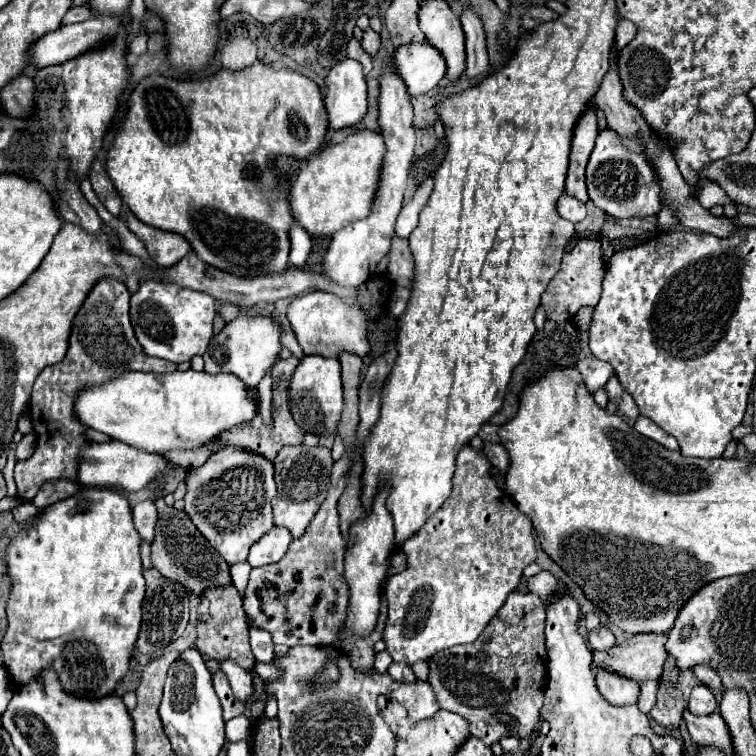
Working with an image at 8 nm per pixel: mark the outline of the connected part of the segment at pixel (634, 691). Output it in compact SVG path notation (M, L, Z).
M596 667L596 683L602 697L612 705L628 705L638 701L640 687L634 679L624 679L618 673Z

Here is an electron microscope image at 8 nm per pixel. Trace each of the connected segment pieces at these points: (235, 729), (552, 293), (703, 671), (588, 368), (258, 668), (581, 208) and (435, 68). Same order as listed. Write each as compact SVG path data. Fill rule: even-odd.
M238 715L226 721L226 739L228 741L248 741L250 739L250 721L244 715Z
M588 237L580 239L576 243L576 247L564 255L560 271L556 273L556 277L548 285L548 291L544 291L544 295L542 295L542 307L546 311L546 317L550 321L562 323L562 321L572 319L580 307L584 307L584 305L594 307L600 299L600 287L602 287L604 271L606 271L606 265L602 261L600 241L588 239Z
M696 665L696 667L692 667L692 673L696 675L696 679L702 685L708 685L712 691L722 691L720 677L716 675L716 671L712 667L708 667L708 665Z
M596 357L580 359L580 361L576 363L576 367L578 367L578 371L582 373L584 385L588 387L590 393L594 393L596 389L604 387L604 385L608 383L608 379L614 375L614 369L612 369L608 363L596 359Z
M256 662L253 671L255 671L263 680L272 680L280 676L280 670L274 662L259 663Z
M564 193L564 195L560 197L560 201L558 201L558 213L560 213L564 219L568 219L568 221L578 223L578 221L582 221L582 219L586 217L586 205L580 203L578 199L572 199L570 195Z
M428 41L398 47L394 51L394 65L410 95L432 91L446 75L446 59Z

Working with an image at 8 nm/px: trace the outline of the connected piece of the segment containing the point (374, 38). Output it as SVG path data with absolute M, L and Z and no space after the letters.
M370 27L364 29L364 35L362 35L362 41L360 41L362 49L368 53L368 55L376 55L378 47L380 47L380 35L374 33Z

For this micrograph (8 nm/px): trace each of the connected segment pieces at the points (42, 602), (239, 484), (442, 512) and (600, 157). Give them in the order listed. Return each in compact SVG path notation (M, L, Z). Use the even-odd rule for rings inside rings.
M84 487L80 493L40 509L28 527L10 537L6 561L10 599L6 605L8 631L2 639L2 655L14 683L24 685L42 669L54 669L64 689L76 697L100 699L114 693L130 665L146 591L140 537L132 523L128 499L114 489Z
M224 447L202 467L188 471L184 511L228 563L238 563L246 561L250 547L274 527L270 507L274 495L274 465L268 459L238 447Z
M464 445L456 457L450 497L426 519L424 527L402 545L406 569L388 579L388 621L382 633L386 651L396 663L414 665L452 645L472 643L504 605L504 599L516 589L522 569L536 559L532 521L514 507L514 501L498 485L490 469L492 465L484 453Z
M600 131L596 147L586 167L586 185L590 201L612 217L642 217L662 209L660 183L650 171L648 157L638 139L618 139L614 131Z

